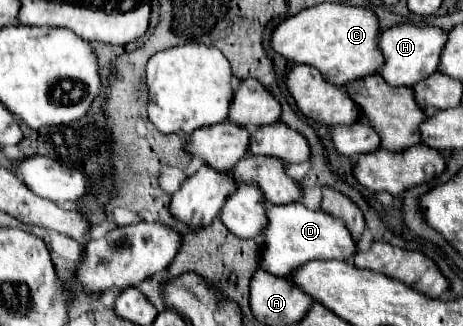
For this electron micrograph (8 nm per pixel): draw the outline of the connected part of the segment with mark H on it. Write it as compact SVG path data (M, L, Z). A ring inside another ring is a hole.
M411 23L395 25L383 31L379 37L379 49L381 49L381 55L385 57L385 63L377 75L383 77L387 85L413 87L417 81L437 71L439 55L441 55L445 41L447 41L447 31L437 29L437 27L415 27Z

